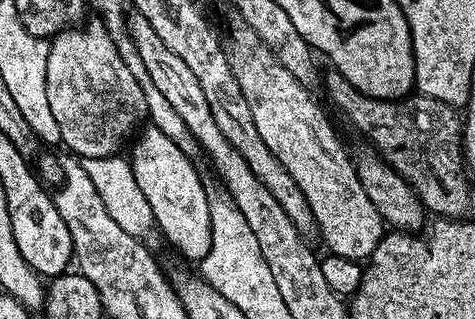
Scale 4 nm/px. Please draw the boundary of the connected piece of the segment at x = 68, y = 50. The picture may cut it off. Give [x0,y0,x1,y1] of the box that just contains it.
[47,21,149,160]

